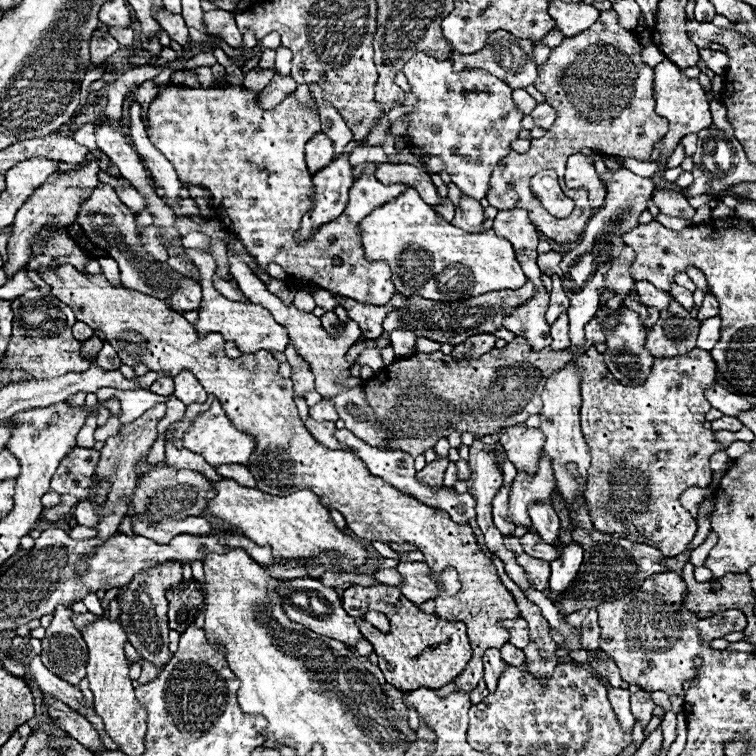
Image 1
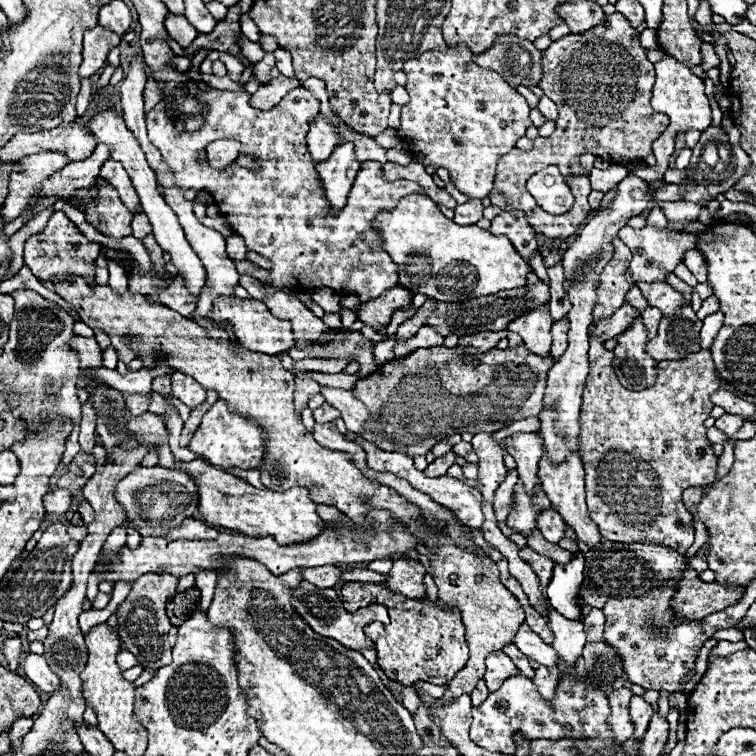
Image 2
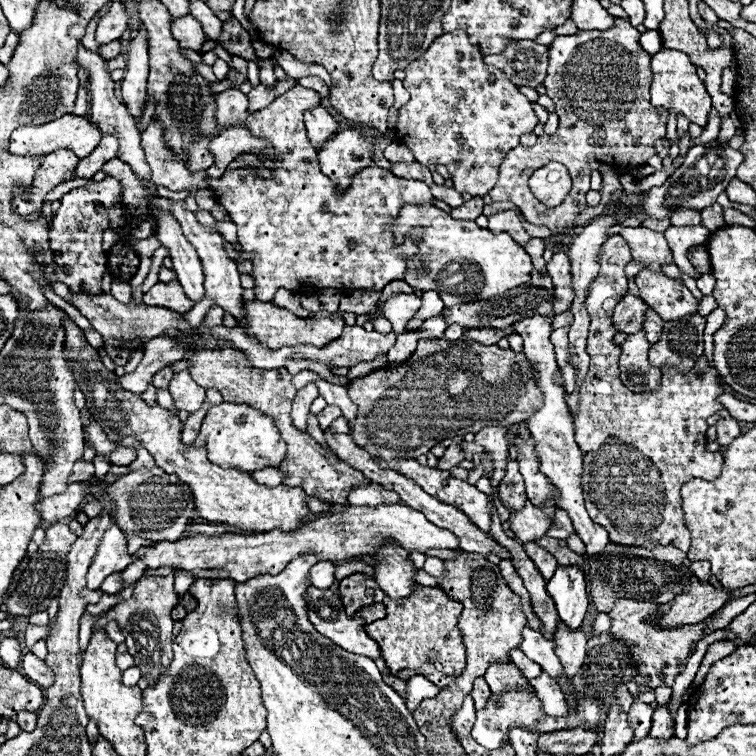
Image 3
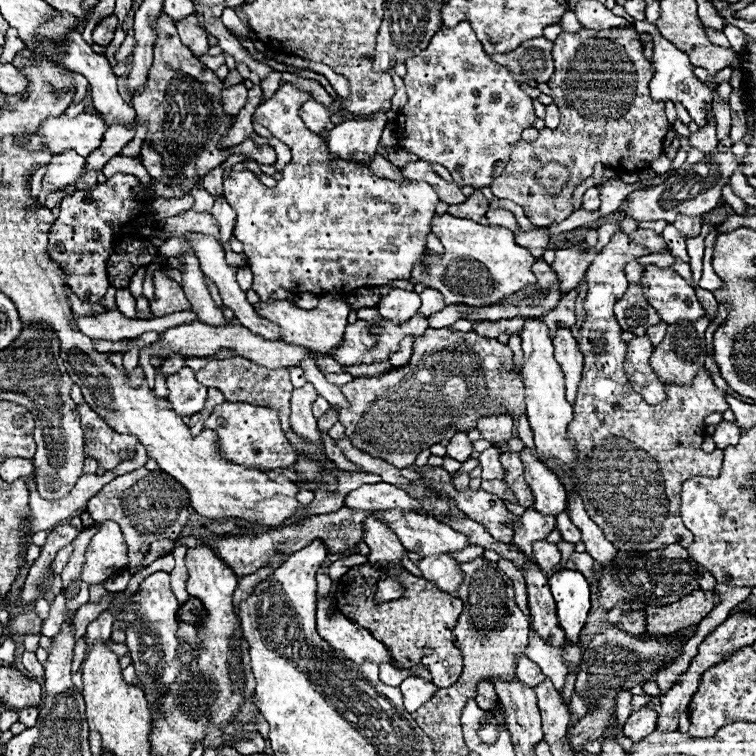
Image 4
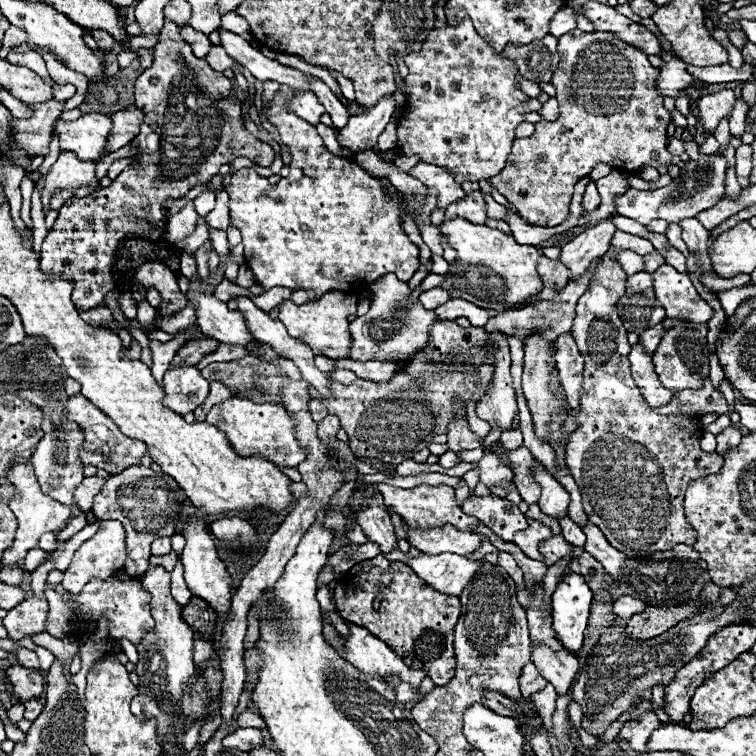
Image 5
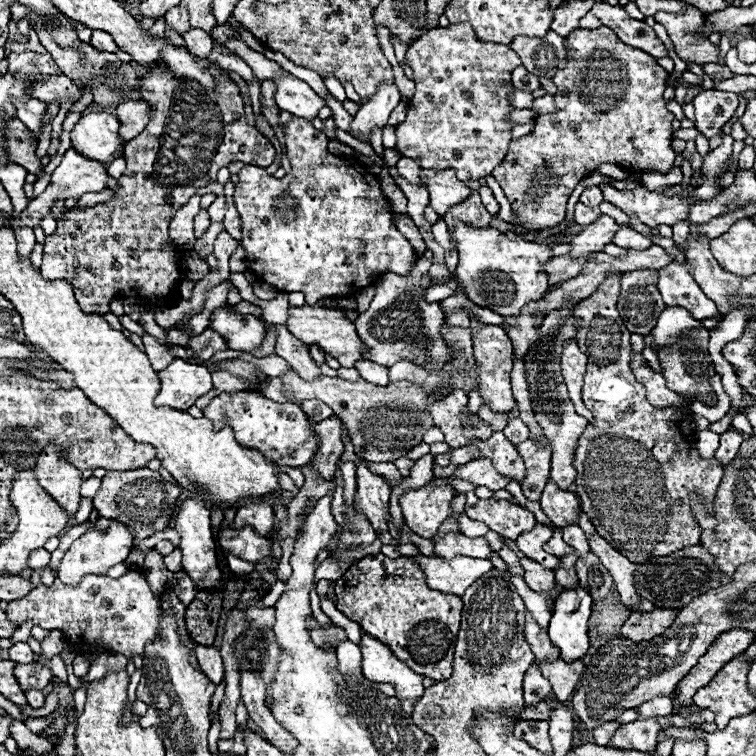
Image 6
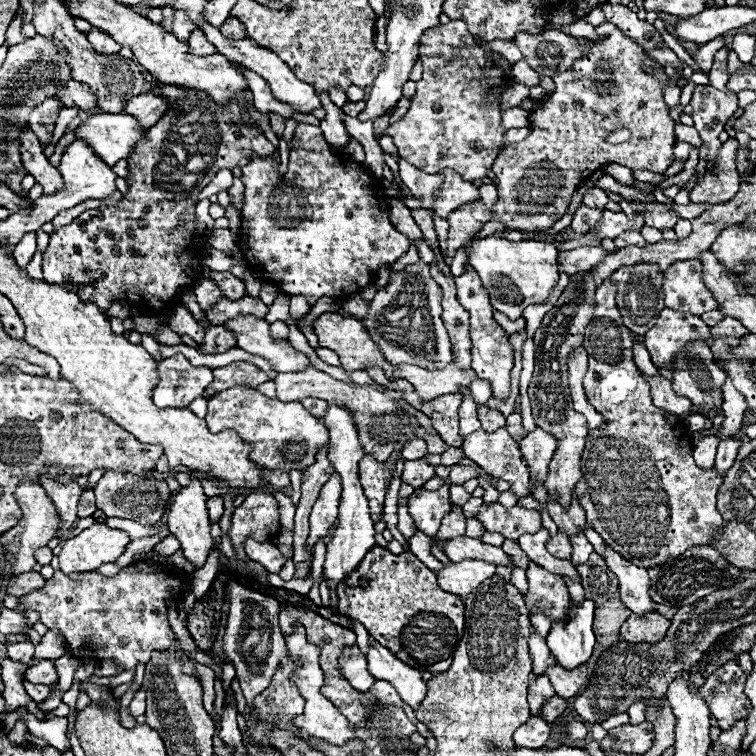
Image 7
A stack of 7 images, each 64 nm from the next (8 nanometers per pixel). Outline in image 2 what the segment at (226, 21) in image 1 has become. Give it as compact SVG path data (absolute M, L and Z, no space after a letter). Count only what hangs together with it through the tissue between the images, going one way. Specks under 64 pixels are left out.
M243 35L238 36L237 44L240 46L245 57L253 64L262 60L266 53L258 42L250 42Z

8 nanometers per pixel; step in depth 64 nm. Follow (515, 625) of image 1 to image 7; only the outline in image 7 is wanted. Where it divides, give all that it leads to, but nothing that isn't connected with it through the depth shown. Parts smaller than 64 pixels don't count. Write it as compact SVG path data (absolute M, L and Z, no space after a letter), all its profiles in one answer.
M556 664L550 670L546 668L544 674L550 678L550 682L556 690L556 696L560 696L564 700L574 698L576 694L580 694L582 686L586 686L586 678L588 678L588 672L586 672L584 664L578 666L578 668L572 668L572 670L564 670Z

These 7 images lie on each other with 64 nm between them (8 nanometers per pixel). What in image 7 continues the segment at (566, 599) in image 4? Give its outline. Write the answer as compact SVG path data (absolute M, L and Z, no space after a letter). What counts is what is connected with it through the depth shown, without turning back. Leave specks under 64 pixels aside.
M584 600L578 604L570 602L568 614L562 620L552 622L552 628L548 632L548 646L560 666L570 670L590 658L594 648L592 620L594 602Z

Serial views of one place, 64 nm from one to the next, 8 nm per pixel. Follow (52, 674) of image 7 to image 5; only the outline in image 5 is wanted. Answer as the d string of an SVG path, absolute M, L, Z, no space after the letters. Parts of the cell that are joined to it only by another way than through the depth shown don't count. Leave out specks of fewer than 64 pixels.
M10 666L6 670L6 682L12 686L12 690L6 690L10 698L16 704L24 704L28 700L40 698L44 692L44 676L42 672L26 670L22 666Z

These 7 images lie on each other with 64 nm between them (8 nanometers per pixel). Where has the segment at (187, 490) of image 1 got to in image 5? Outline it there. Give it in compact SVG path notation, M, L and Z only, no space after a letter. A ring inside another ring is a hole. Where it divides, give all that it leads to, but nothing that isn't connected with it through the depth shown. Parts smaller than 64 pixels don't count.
M130 466L120 474L106 480L100 494L94 498L92 512L98 520L118 520L126 530L128 564L126 574L140 576L146 572L146 562L150 558L150 544L162 536L172 536L178 532L182 518L186 494L184 490L164 472L154 472L148 466ZM142 564L142 566L140 566Z

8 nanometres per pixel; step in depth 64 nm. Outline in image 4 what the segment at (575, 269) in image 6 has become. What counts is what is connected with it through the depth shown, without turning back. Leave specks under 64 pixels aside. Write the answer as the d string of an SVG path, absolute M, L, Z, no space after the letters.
M538 260L532 266L532 272L536 276L536 288L538 292L532 292L532 286L526 286L524 290L518 290L516 294L506 296L502 302L494 302L490 306L482 308L464 308L468 312L466 320L486 320L486 322L498 322L498 320L512 320L512 318L532 318L542 316L556 308L560 300L560 282L556 274L550 270L550 266L544 260Z

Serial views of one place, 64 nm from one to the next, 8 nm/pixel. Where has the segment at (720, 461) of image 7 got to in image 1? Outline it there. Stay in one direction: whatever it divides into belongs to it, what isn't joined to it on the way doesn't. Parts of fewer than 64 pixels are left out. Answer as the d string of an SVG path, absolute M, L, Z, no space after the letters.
M722 416L712 422L712 430L728 430L728 432L738 432L742 428L742 422L734 416Z

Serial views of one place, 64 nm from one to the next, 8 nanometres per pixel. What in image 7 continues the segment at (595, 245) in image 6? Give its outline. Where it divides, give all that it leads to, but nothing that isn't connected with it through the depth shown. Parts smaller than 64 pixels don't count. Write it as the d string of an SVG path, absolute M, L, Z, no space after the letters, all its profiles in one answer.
M604 210L602 212L602 218L594 226L594 236L598 240L604 240L604 238L610 238L612 240L612 238L616 238L618 234L622 234L626 230L640 230L642 224L644 222L642 222L642 216L640 214L636 214L634 220L630 220L624 212L614 214L610 210Z

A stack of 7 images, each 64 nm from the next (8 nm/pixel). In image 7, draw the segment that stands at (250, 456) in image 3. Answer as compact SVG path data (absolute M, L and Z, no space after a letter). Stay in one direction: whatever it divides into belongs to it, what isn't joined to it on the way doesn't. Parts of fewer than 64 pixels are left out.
M234 386L234 388L228 388L228 390L222 390L220 394L212 396L208 400L208 414L206 414L206 422L210 426L210 430L218 432L218 430L236 430L238 436L252 446L252 458L270 468L270 470L304 470L308 466L314 464L314 456L318 454L318 450L322 446L328 444L328 430L324 426L322 420L314 418L310 412L306 412L302 408L300 402L280 402L280 400L274 400L274 398L268 398L264 394L260 394L258 390L252 390L252 388L244 388L244 386Z

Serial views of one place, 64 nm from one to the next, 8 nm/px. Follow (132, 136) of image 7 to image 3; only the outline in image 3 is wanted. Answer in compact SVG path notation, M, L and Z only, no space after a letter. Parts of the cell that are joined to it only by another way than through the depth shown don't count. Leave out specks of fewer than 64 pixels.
M62 116L48 124L20 126L18 130L14 130L10 144L8 144L8 152L14 156L40 156L40 154L48 154L50 150L64 148L64 150L72 150L78 158L86 158L86 154L92 154L92 150L94 150L94 146L98 146L98 142L100 142L100 130L96 126L92 126L88 118Z

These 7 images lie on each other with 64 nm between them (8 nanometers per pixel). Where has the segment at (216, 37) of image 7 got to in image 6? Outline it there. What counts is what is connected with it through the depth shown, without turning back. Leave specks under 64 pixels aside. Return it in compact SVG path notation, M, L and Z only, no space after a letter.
M292 74L274 80L278 84L276 104L280 110L286 110L298 118L316 118L324 100L304 81L298 80Z

